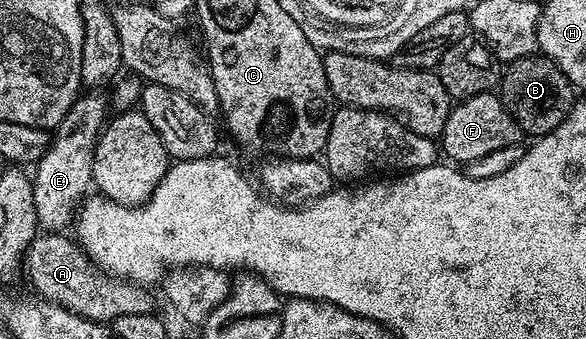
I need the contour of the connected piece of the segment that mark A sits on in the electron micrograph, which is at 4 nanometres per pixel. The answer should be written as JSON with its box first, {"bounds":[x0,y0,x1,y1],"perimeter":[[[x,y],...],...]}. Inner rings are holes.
{"bounds":[24,232,154,323],"perimeter":[[[47,232],[36,235],[24,256],[25,272],[42,299],[54,302],[81,317],[99,323],[112,323],[122,314],[154,311],[153,298],[146,287],[112,277],[94,264],[78,241],[70,235]]]}

